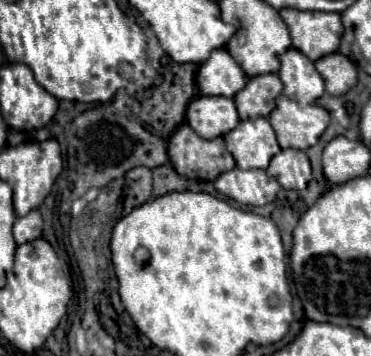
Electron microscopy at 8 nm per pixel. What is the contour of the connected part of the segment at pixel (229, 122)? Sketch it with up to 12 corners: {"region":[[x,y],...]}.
{"region":[[198,95],[186,121],[200,137],[232,131],[240,117],[234,99]]}

